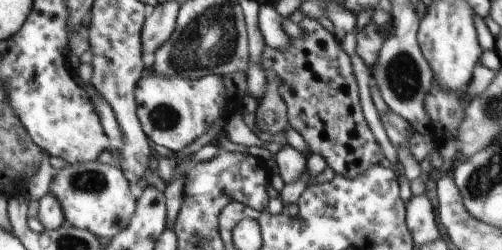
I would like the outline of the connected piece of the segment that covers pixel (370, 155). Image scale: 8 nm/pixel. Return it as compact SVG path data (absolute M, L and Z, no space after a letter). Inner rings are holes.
M304 17L298 26L303 34L299 38L291 38L285 50L274 50L265 45L261 54L261 68L267 78L279 78L283 81L278 92L287 106L288 126L295 128L305 140L310 152L323 156L336 174L353 180L355 176L363 174L369 166L380 165L384 155L363 117L351 60L334 35L317 20Z

